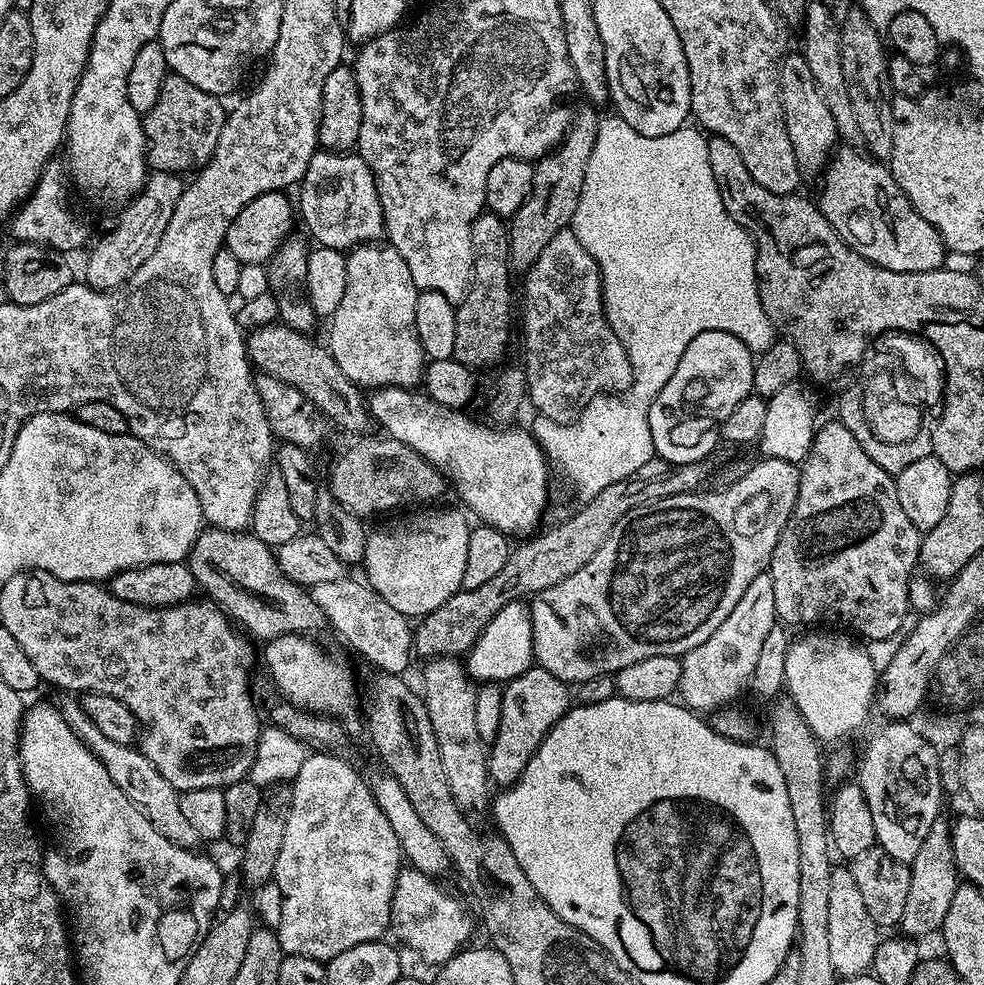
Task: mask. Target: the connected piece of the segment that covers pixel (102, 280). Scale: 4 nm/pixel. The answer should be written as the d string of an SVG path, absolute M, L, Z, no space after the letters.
M152 172L144 181L144 188L133 200L119 209L120 217L108 234L96 245L91 245L92 253L84 264L83 283L98 294L121 288L132 277L134 270L154 254L158 242L162 242L162 234L166 234L166 225L170 222L170 214L174 214L174 206L178 206L178 198L182 198L186 187L179 175L167 172Z

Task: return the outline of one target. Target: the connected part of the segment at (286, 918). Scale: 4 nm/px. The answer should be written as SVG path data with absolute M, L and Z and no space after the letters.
M324 750L313 751L291 781L290 818L286 818L282 854L278 854L274 873L274 882L278 890L282 890L282 922L278 935L284 954L302 954L325 962L342 954L342 950L350 950L350 946L379 940L385 935L384 931L389 931L394 886L402 871L398 836L372 797L369 781L336 756L339 755Z

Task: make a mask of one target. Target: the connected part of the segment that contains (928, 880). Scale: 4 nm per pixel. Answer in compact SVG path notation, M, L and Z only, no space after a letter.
M939 818L930 827L926 840L910 863L910 891L906 894L906 910L902 910L898 928L909 938L928 936L932 931L943 929L946 910L958 883L958 873L952 849L952 824Z

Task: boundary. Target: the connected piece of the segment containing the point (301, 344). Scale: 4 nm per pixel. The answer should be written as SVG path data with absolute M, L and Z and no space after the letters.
M283 322L251 329L246 336L249 361L257 369L260 367L259 371L263 375L278 378L299 390L331 423L333 420L338 427L348 432L367 433L374 419L368 411L365 393L359 384L350 382L350 378L338 370L338 362L334 362L327 347L323 343L315 344L312 338L311 335L289 328Z

